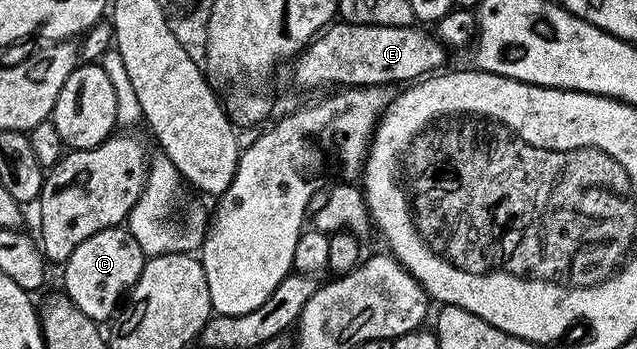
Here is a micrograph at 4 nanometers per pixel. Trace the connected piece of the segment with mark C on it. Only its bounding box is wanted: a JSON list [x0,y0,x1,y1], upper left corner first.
[62,226,145,323]

